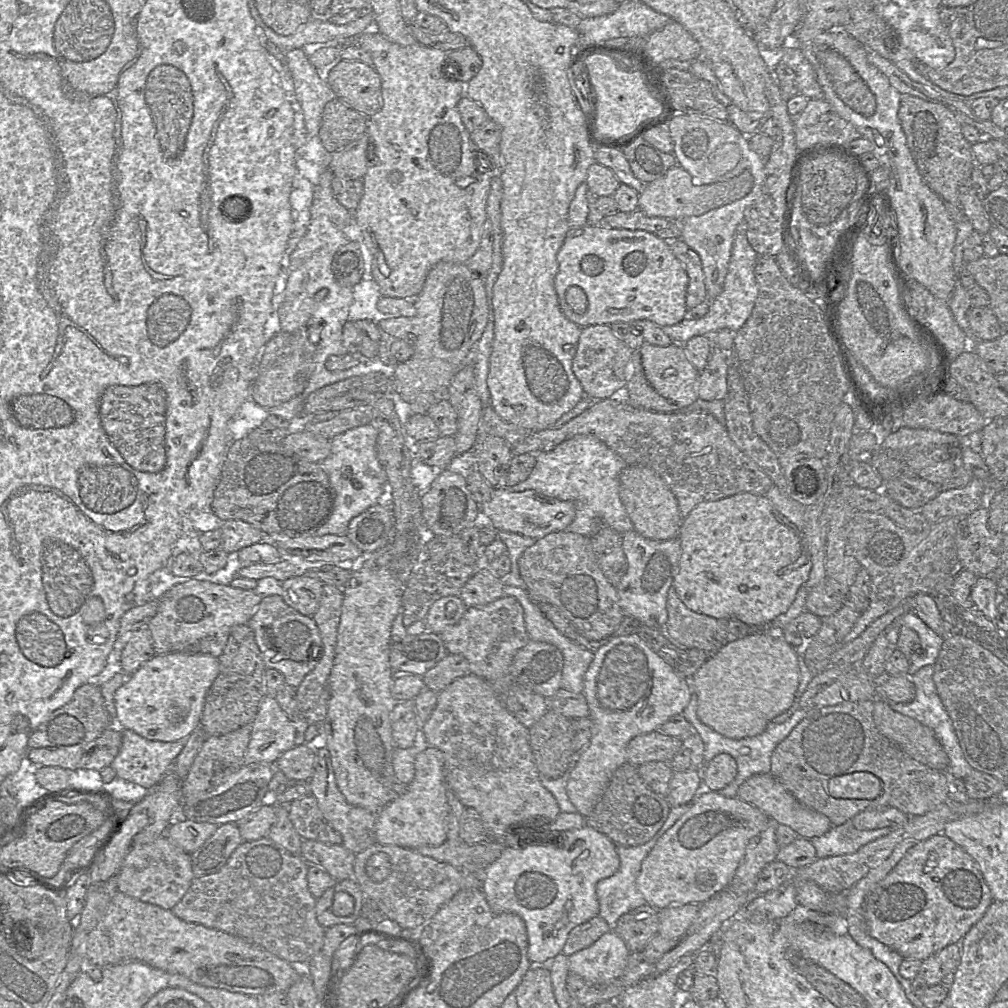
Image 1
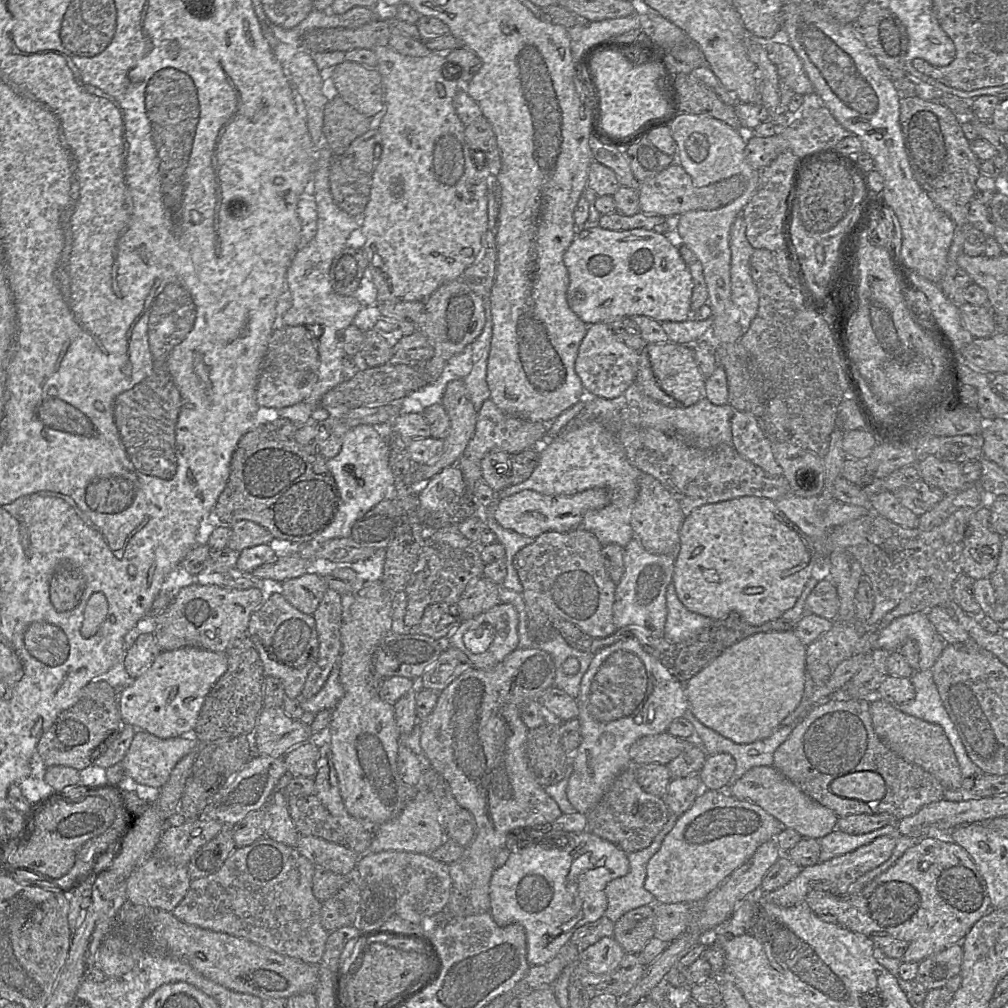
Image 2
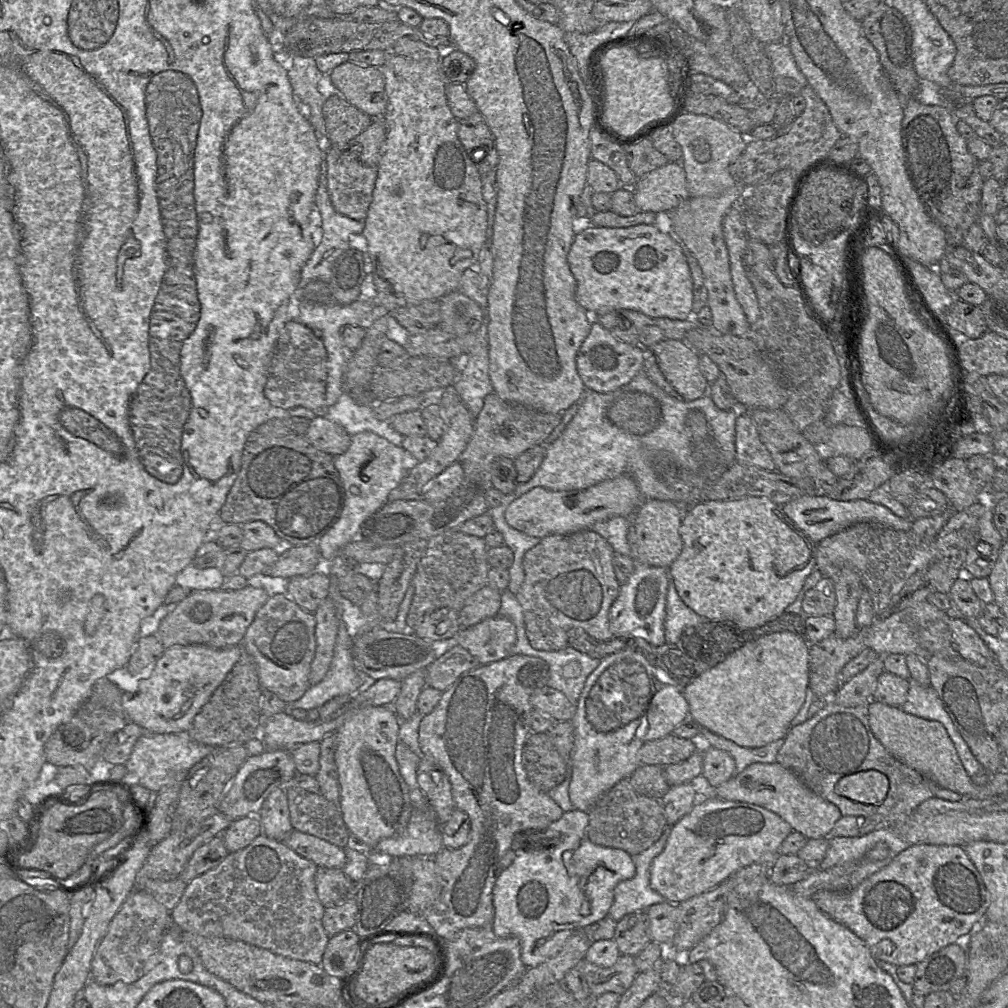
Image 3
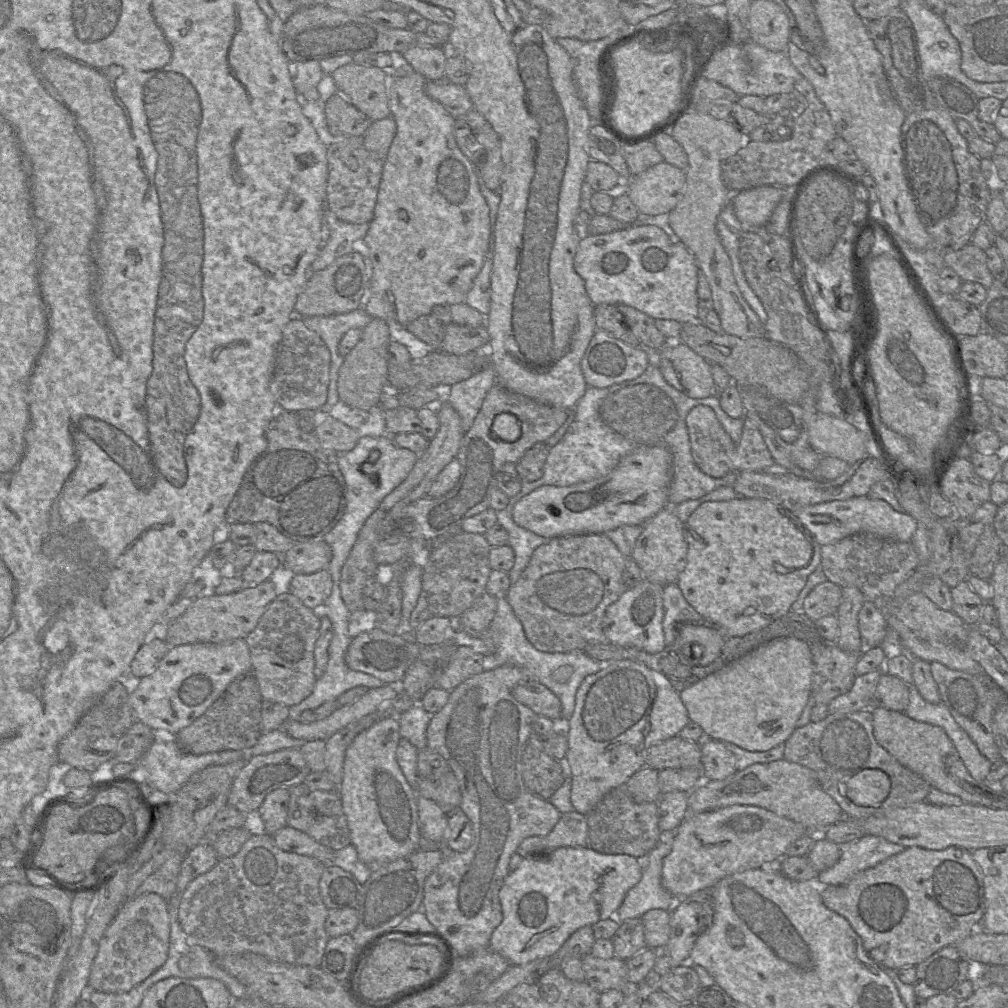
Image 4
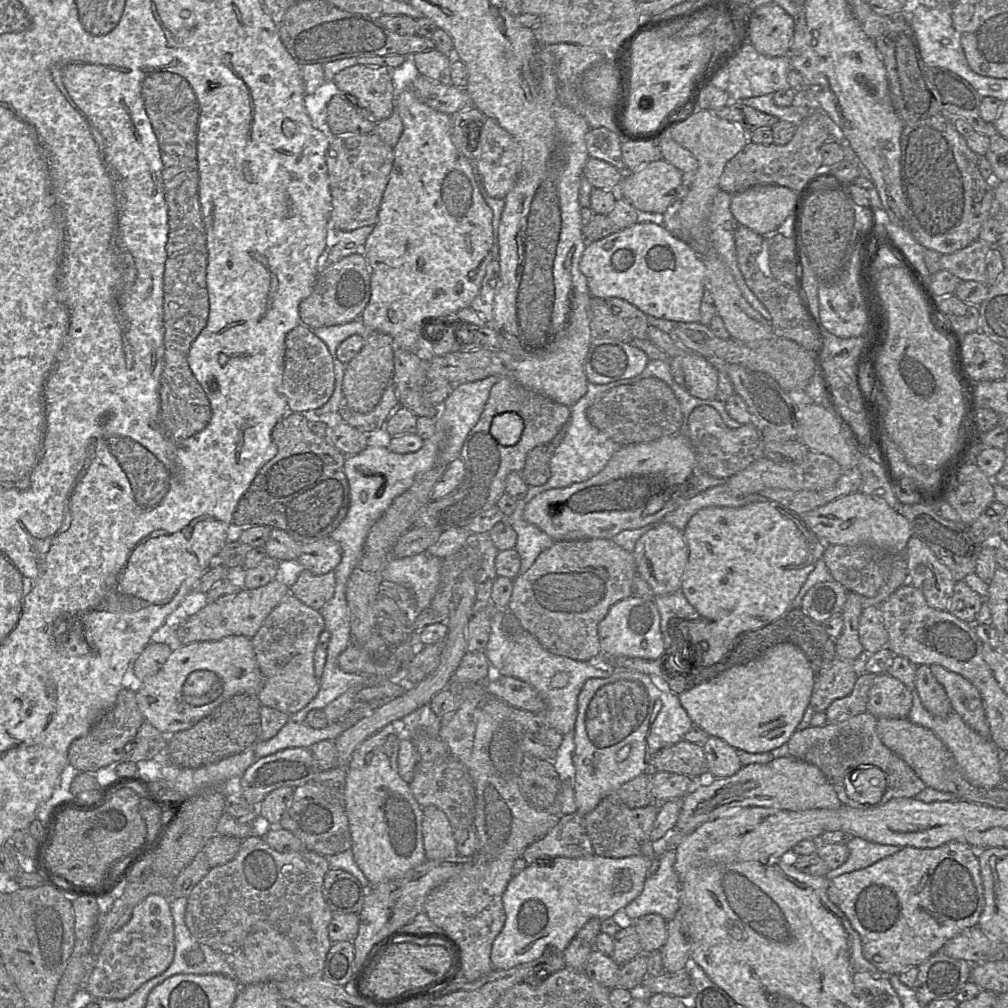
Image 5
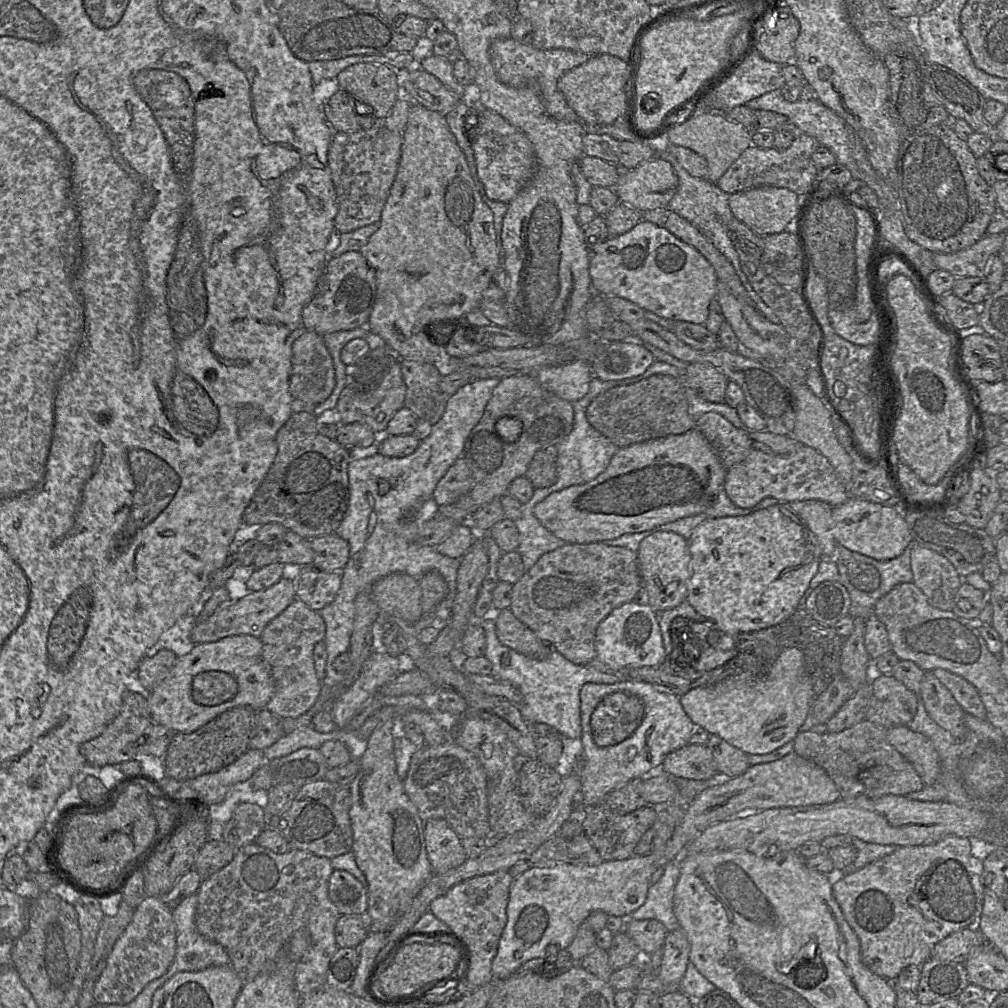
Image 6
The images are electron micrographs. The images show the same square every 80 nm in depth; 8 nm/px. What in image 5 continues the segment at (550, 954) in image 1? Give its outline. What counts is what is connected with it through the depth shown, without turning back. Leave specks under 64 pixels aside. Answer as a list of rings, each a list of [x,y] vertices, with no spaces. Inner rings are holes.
[[[592,854],[581,858],[556,857],[551,865],[528,864],[519,874],[512,876],[502,895],[506,920],[492,943],[490,961],[493,969],[505,970],[525,964],[538,959],[546,951],[563,953],[586,922],[592,918],[611,918],[642,892],[651,862],[651,858],[641,854],[624,858]]]

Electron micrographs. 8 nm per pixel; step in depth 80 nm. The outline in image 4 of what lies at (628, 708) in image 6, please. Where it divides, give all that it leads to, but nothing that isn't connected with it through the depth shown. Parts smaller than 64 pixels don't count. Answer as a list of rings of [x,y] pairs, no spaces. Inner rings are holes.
[[[632,660],[604,663],[603,668],[585,677],[576,693],[575,709],[567,722],[561,723],[568,739],[566,758],[572,769],[571,803],[574,810],[588,815],[613,789],[624,785],[638,770],[646,766],[649,747],[678,736],[690,722],[680,694],[656,671]]]

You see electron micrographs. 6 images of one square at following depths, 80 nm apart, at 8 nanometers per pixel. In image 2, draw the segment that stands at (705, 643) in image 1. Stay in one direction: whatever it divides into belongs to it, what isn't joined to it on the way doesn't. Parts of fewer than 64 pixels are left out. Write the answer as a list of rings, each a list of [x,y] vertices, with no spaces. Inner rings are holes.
[[[673,582],[667,586],[666,606],[663,638],[669,643],[684,643],[695,639],[701,630],[712,629],[714,626],[714,619],[691,612],[681,603]]]

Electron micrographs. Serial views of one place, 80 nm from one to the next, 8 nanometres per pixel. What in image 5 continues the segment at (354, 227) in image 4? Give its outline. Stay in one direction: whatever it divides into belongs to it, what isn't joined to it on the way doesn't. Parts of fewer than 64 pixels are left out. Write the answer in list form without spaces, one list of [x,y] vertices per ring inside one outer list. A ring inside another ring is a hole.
[[[367,225],[352,231],[335,230],[337,243],[324,252],[324,263],[331,264],[351,254],[365,256],[365,249],[362,246],[372,232],[374,225]]]

